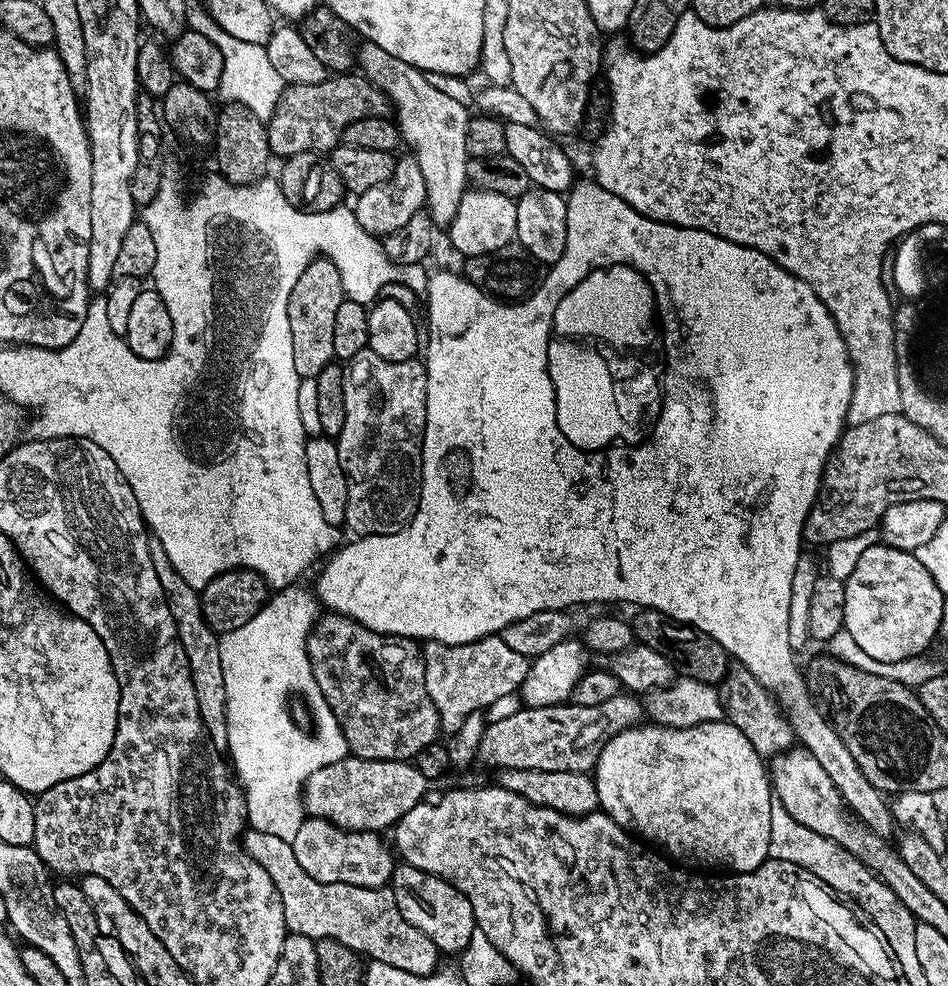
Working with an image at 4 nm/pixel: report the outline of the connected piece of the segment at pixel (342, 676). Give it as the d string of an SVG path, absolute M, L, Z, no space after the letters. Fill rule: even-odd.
M324 614L317 619L308 635L308 654L310 666L313 668L314 678L318 682L318 690L326 698L334 718L338 718L342 734L348 743L349 753L363 760L406 760L411 761L413 756L422 750L422 746L430 746L437 743L441 735L440 719L438 710L434 710L434 702L430 702L430 694L426 694L426 674L424 673L424 653L421 645L409 636L383 636L366 626L362 626L358 621L352 620L348 616L338 616L335 614Z

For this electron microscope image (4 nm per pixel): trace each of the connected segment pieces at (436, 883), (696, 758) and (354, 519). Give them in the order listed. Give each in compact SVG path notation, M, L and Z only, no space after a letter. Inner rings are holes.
M400 862L393 867L390 887L402 918L406 918L410 926L422 930L422 934L426 934L426 938L430 938L430 942L434 942L441 953L459 954L470 942L472 932L477 929L474 910L468 899L441 876Z
M726 718L680 729L665 728L663 725L653 722L641 722L635 728L622 730L617 736L610 738L610 742L606 742L606 746L600 751L600 757L594 769L594 779L598 790L598 802L603 812L615 824L622 826L625 832L635 834L641 841L651 842L657 849L667 853L673 861L683 862L688 866L701 864L704 867L701 869L704 870L727 870L729 873L735 874L737 872L753 872L755 868L762 866L764 861L769 859L770 810L774 803L770 772L765 761L754 750L754 746L750 746L746 734L742 734L742 730L738 730L738 726L734 726Z
M367 347L346 361L346 422L342 422L336 445L342 458L342 470L348 475L344 524L352 527L357 537L394 534L402 530L412 521L412 515L420 504L427 381L428 372L416 358L406 362L390 362L386 358L378 358L378 354L374 354L371 348Z

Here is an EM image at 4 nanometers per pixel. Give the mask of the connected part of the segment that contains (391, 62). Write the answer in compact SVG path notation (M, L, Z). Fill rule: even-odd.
M361 43L358 48L358 68L371 84L378 86L378 90L388 96L403 143L413 148L409 149L415 155L418 168L422 170L422 178L426 178L426 211L437 229L447 229L454 214L458 214L458 202L462 202L469 187L469 105L457 102L447 94L442 94L442 90L430 86L427 72L419 72L410 66L410 62L394 58L394 54L382 50L382 46Z

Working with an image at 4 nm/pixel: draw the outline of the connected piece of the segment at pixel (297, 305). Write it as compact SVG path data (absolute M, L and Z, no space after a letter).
M313 258L302 270L302 278L294 282L294 290L290 294L290 334L294 342L294 370L298 370L301 378L314 378L327 364L334 360L334 314L338 314L338 306L346 299L342 278L338 266L323 258Z

